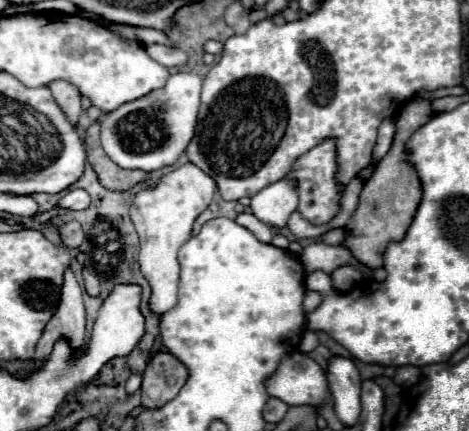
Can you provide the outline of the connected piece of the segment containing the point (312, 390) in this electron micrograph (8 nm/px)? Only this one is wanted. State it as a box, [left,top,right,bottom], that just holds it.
[267,352,329,406]

